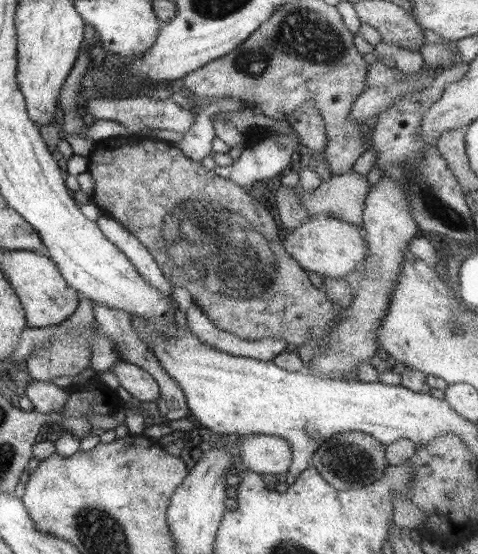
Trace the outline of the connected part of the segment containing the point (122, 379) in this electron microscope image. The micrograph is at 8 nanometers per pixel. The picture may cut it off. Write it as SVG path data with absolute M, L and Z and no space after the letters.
M118 360L109 369L116 377L120 387L138 401L156 401L159 387L147 371L134 364Z

